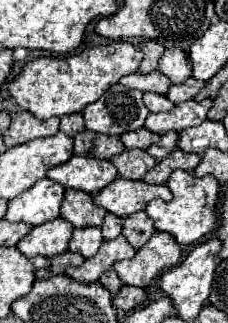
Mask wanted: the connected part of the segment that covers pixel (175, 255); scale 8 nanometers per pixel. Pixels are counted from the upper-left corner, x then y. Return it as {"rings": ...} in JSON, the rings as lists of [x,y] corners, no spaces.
{"rings":[[[156,232],[130,260],[122,260],[114,264],[120,280],[130,286],[146,288],[166,268],[174,268],[182,260],[180,244],[174,242],[172,234]]]}

